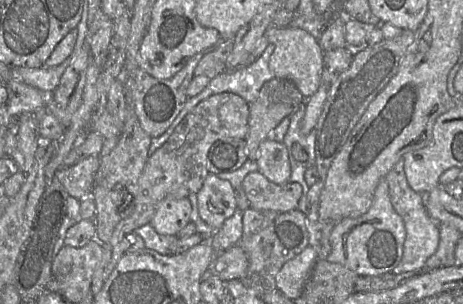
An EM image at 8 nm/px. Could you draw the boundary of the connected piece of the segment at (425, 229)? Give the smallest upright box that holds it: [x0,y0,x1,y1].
[385,156,439,274]

